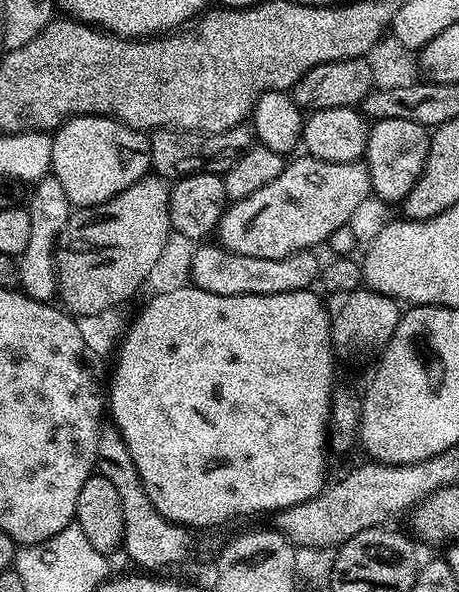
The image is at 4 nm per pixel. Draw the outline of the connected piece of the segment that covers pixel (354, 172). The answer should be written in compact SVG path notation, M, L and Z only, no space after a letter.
M304 154L302 158L292 158L284 166L282 173L273 181L269 181L269 185L257 189L257 193L249 197L234 200L228 206L217 228L217 236L219 235L220 239L218 242L223 250L241 257L280 259L295 251L318 248L318 243L319 246L326 244L333 229L341 229L352 222L351 218L358 213L359 206L366 201L367 195L369 199L372 194L366 162L334 163L315 159L309 154Z

